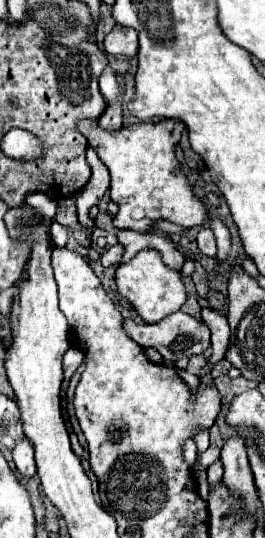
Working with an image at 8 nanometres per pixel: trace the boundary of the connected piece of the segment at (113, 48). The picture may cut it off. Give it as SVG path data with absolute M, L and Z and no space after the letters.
M116 25L104 39L106 53L134 57L138 53L138 33L132 27Z

